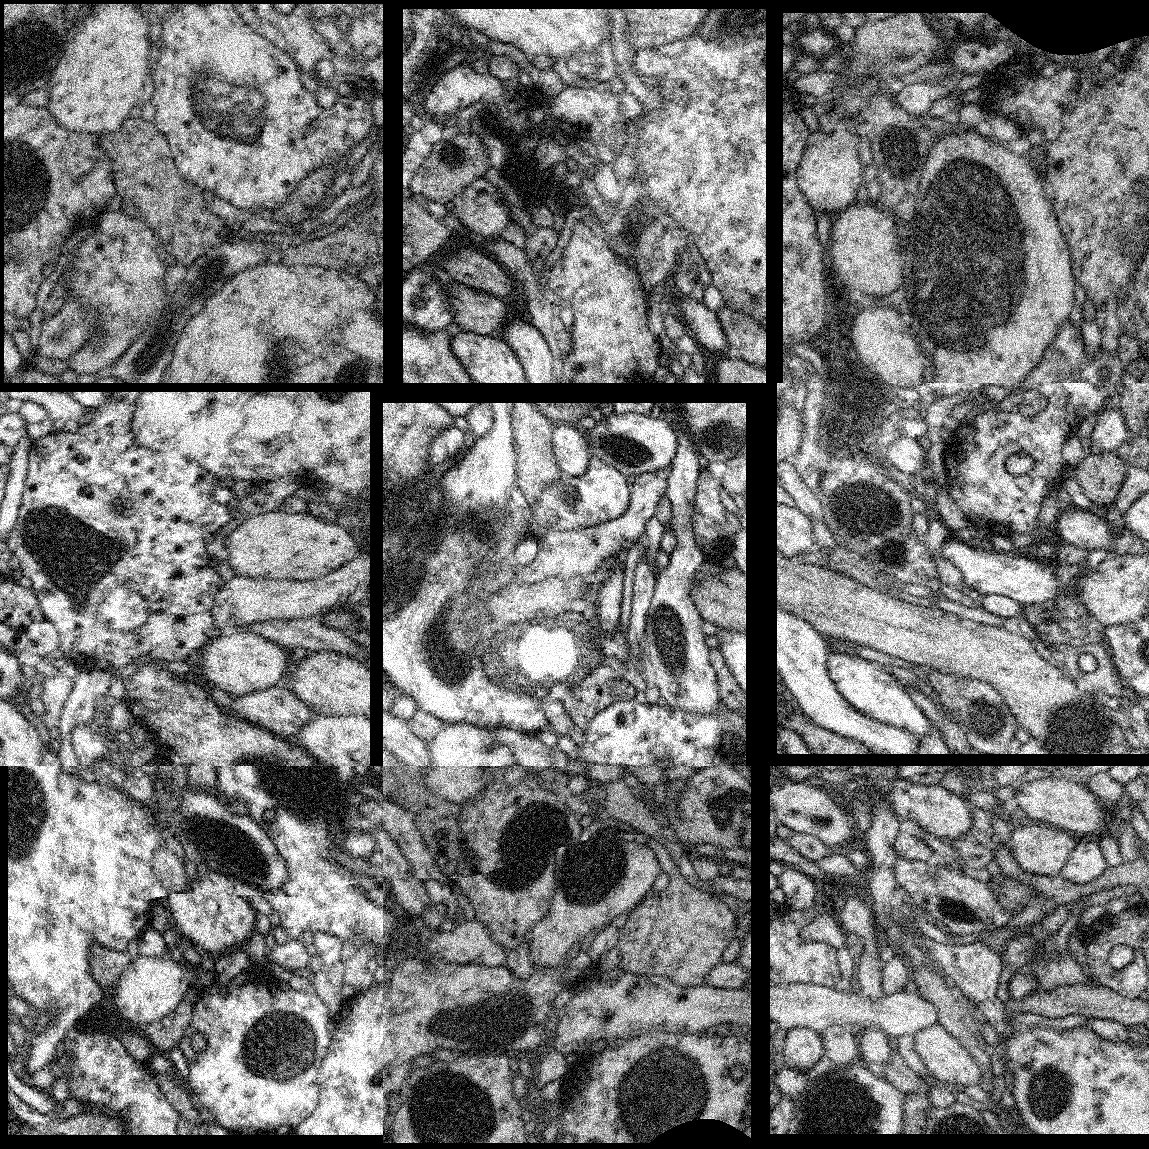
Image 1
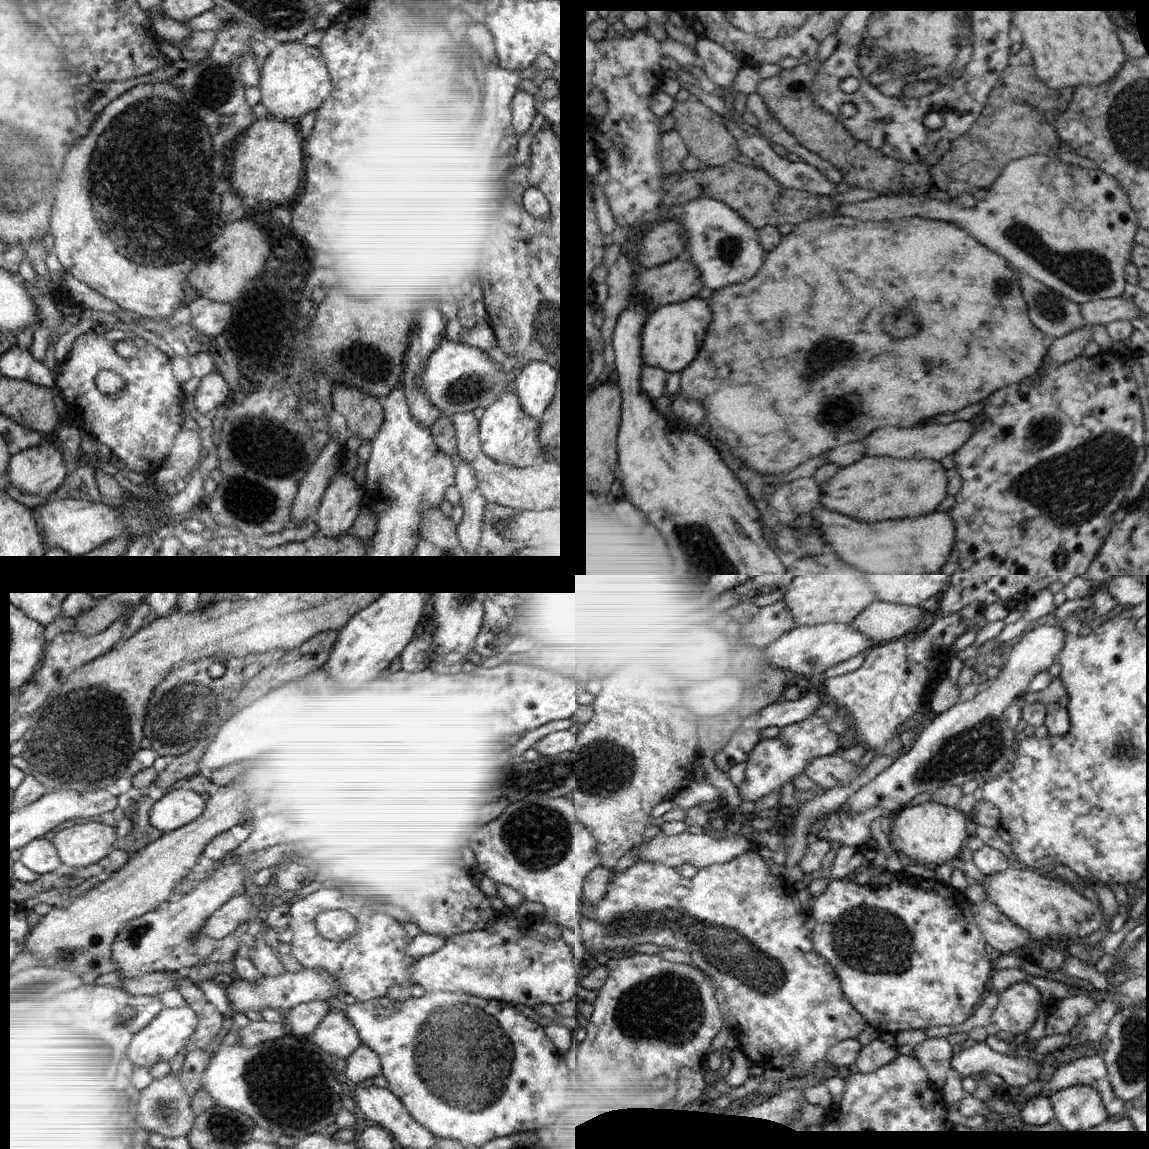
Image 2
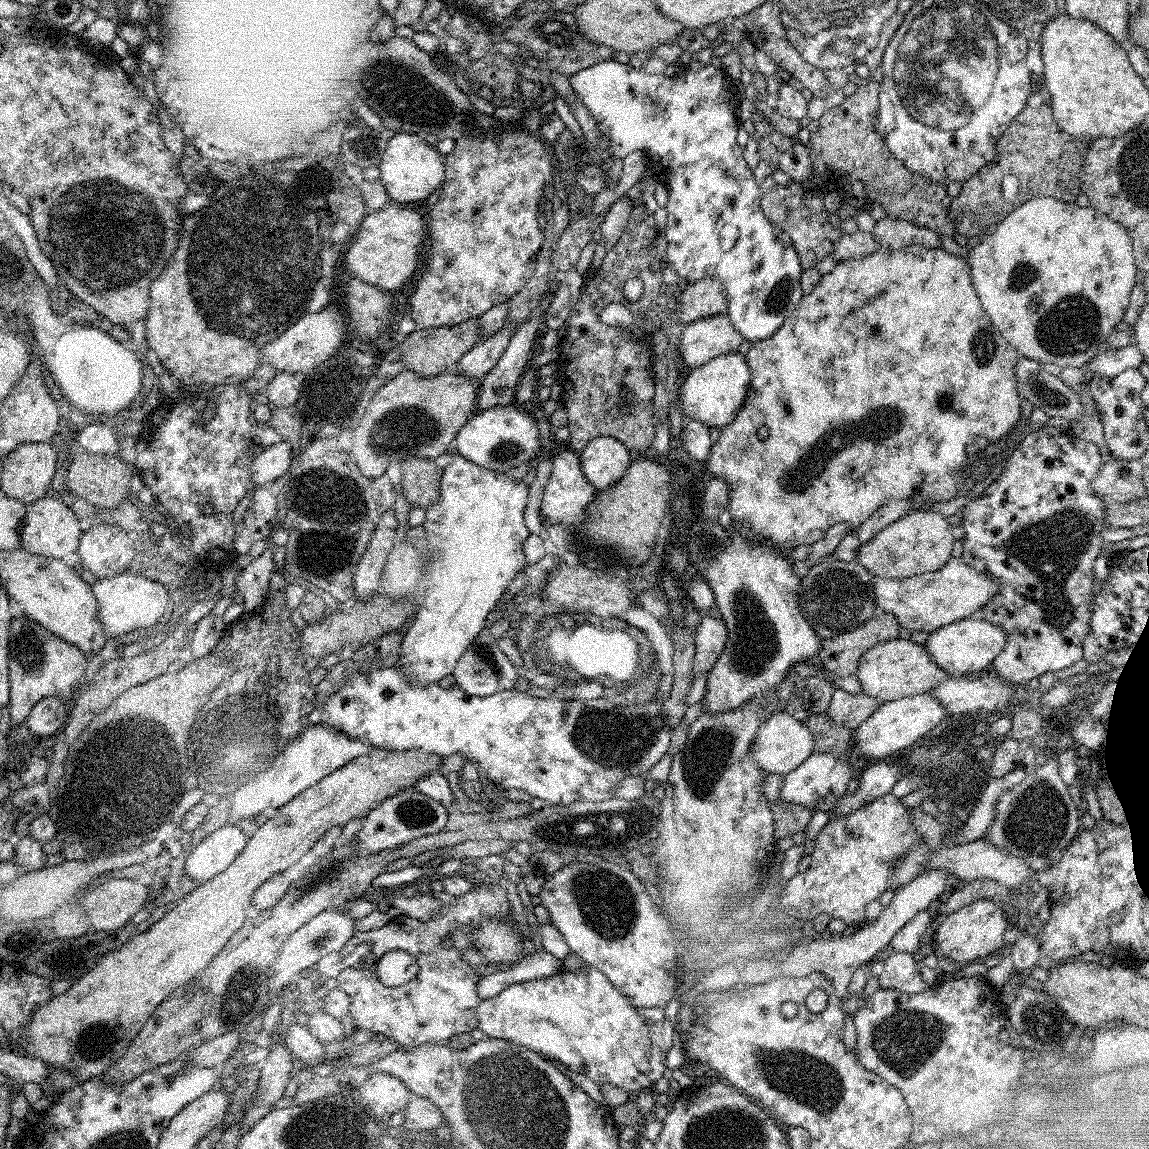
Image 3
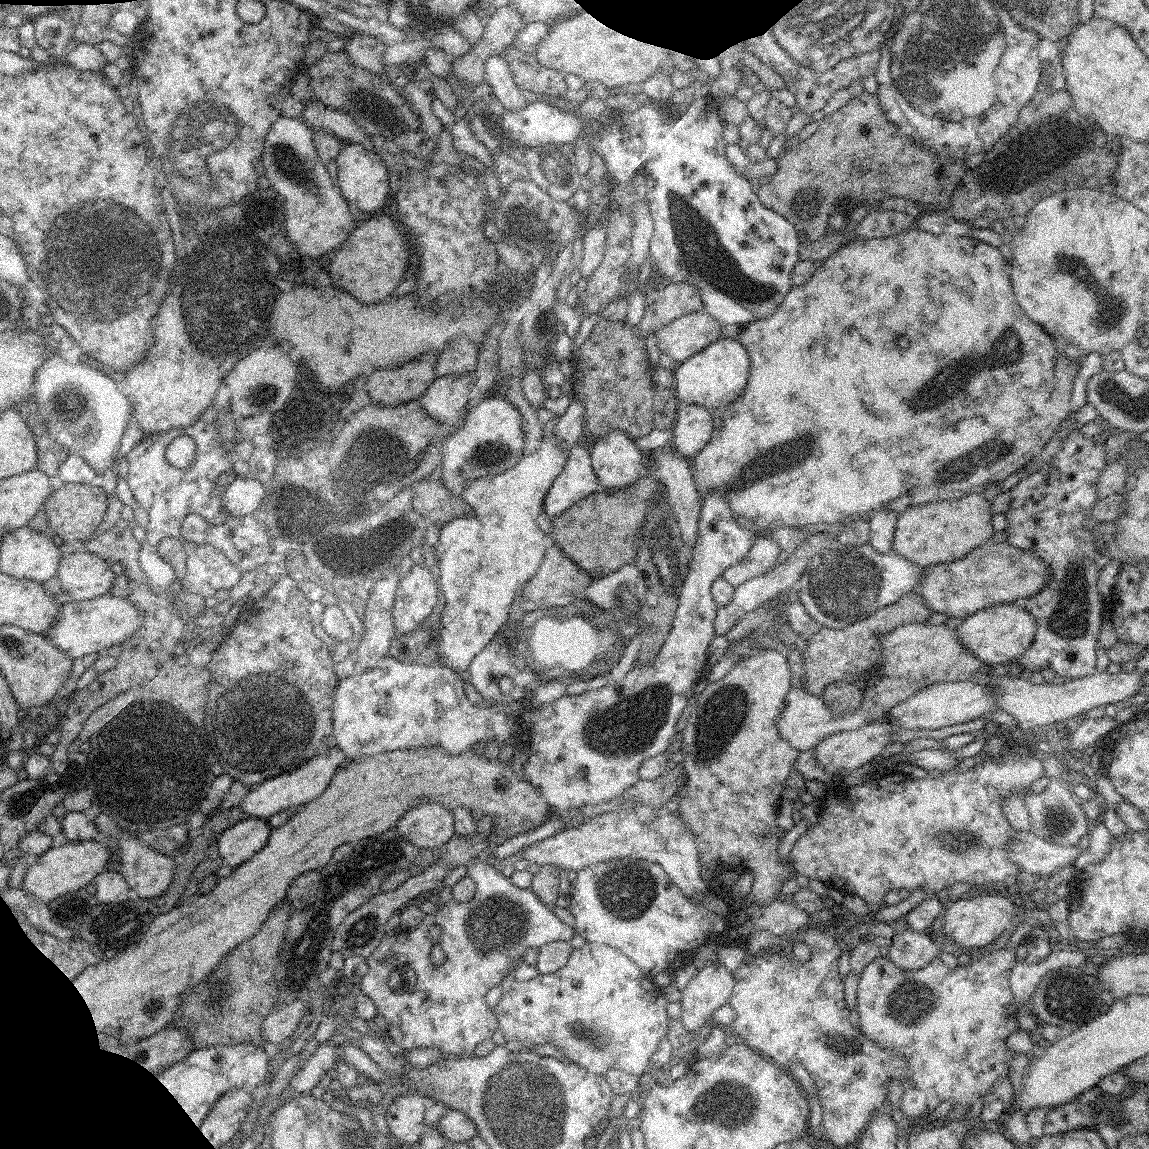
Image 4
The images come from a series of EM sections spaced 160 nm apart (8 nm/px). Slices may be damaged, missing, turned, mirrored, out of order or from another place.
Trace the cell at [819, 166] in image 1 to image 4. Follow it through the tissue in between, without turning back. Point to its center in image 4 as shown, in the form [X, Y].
[363, 179]

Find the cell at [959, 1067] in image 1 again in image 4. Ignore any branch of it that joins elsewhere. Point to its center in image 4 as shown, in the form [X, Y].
[223, 1125]

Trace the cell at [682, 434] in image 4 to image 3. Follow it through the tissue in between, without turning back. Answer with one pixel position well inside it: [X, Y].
[696, 439]

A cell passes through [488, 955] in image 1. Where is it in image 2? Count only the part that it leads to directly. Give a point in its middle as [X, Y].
[700, 851]

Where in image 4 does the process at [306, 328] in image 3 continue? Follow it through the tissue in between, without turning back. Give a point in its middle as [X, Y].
[263, 381]

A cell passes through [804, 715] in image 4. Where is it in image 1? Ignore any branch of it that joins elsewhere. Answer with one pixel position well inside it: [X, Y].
[456, 754]

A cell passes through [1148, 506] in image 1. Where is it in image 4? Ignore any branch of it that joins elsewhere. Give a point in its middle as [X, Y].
[26, 554]

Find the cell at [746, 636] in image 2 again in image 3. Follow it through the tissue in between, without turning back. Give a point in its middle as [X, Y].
[844, 709]

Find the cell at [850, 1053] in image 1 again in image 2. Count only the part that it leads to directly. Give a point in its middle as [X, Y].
[302, 1020]

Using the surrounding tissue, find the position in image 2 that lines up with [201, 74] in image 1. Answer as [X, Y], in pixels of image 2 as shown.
[949, 27]

